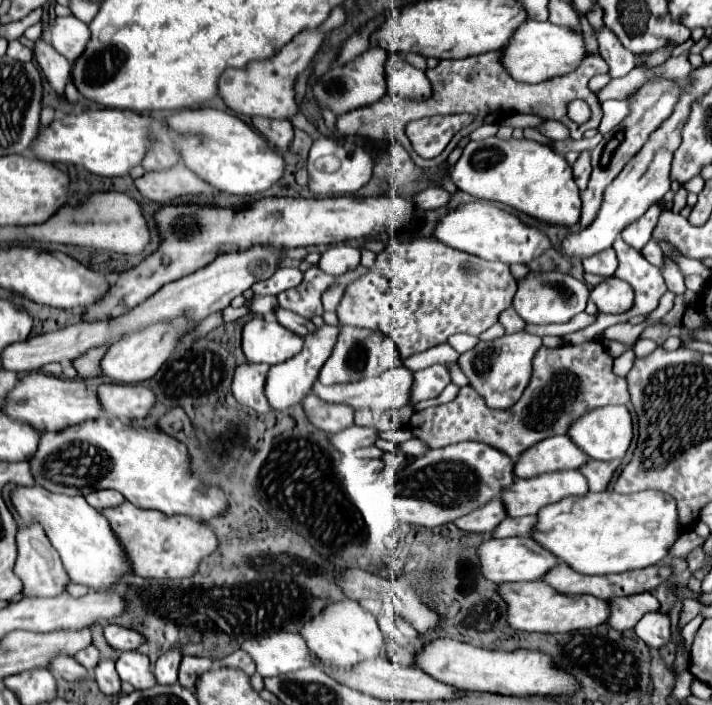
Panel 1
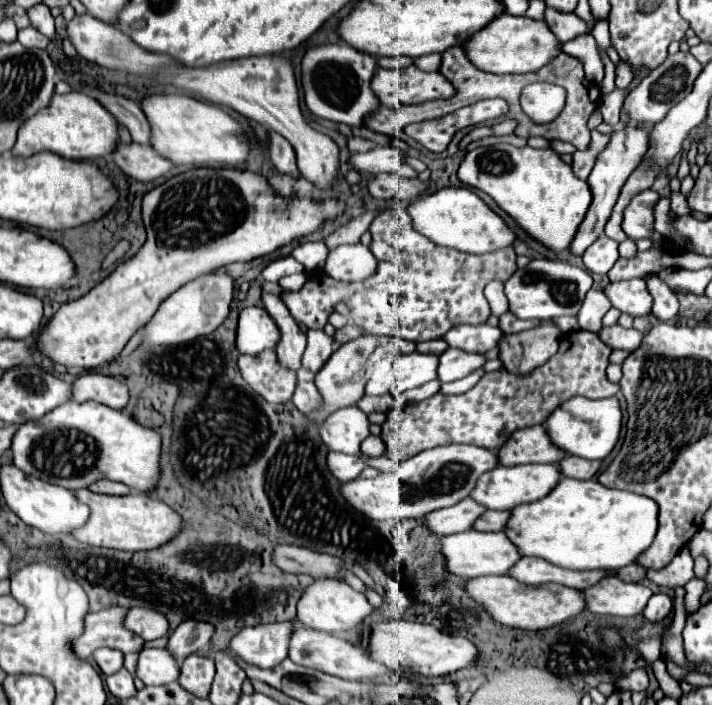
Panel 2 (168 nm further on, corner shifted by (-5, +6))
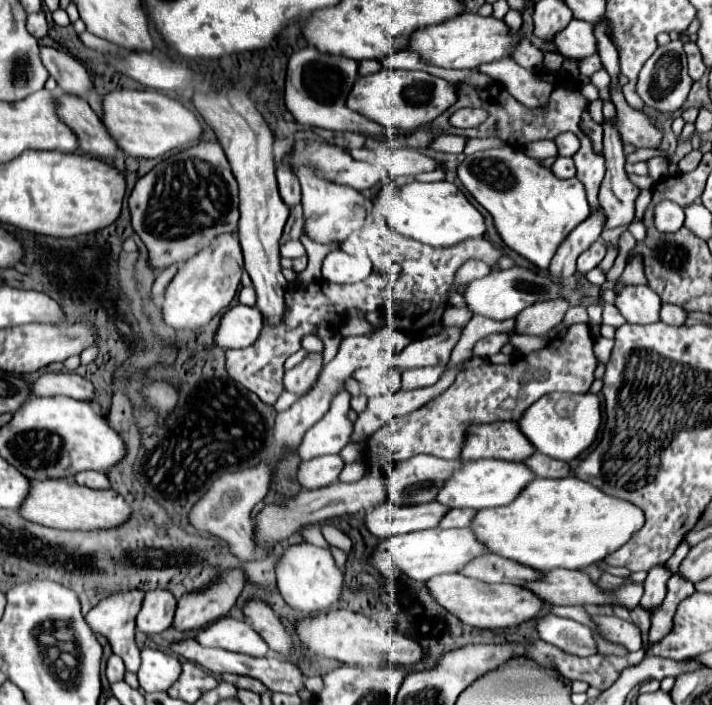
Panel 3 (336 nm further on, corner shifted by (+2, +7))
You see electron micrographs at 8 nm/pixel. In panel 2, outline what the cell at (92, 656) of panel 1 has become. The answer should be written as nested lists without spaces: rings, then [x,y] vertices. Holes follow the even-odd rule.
[[[108,647],[98,649],[94,651],[94,659],[104,675],[112,675],[114,671],[120,671],[124,667],[124,653],[116,649],[108,649]]]

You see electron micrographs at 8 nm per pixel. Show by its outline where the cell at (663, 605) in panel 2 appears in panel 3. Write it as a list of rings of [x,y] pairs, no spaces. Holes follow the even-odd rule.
[[[655,566],[649,570],[649,576],[647,580],[643,582],[645,586],[645,594],[641,598],[641,608],[651,612],[653,608],[659,606],[659,602],[665,600],[665,594],[667,594],[667,580],[669,580],[671,572],[665,570],[663,566]]]

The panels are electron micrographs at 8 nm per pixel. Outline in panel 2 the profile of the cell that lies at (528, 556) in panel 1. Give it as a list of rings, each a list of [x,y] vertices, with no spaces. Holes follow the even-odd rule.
[[[474,529],[440,537],[440,551],[444,557],[444,569],[448,573],[464,577],[464,579],[480,577],[480,575],[506,575],[508,569],[520,557],[518,549],[500,531],[482,533],[482,531],[474,531]]]

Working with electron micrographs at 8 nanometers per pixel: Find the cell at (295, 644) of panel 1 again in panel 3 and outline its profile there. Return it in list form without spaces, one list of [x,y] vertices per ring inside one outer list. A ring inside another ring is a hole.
[[[219,618],[217,622],[199,630],[197,642],[203,646],[223,648],[229,652],[249,654],[255,658],[269,654],[267,642],[255,632],[255,628],[249,622],[235,618]]]

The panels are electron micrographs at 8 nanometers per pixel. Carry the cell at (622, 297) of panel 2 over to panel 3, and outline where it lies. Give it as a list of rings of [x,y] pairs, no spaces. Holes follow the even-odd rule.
[[[623,286],[615,306],[629,324],[651,324],[659,320],[661,298],[649,286]]]

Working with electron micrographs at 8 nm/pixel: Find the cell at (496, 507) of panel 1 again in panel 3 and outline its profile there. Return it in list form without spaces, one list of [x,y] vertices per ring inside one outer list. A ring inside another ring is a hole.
[[[389,500],[379,508],[373,508],[365,516],[365,526],[379,538],[391,538],[399,534],[419,532],[439,526],[439,518],[451,510],[441,502],[427,502],[417,506],[395,506]]]

